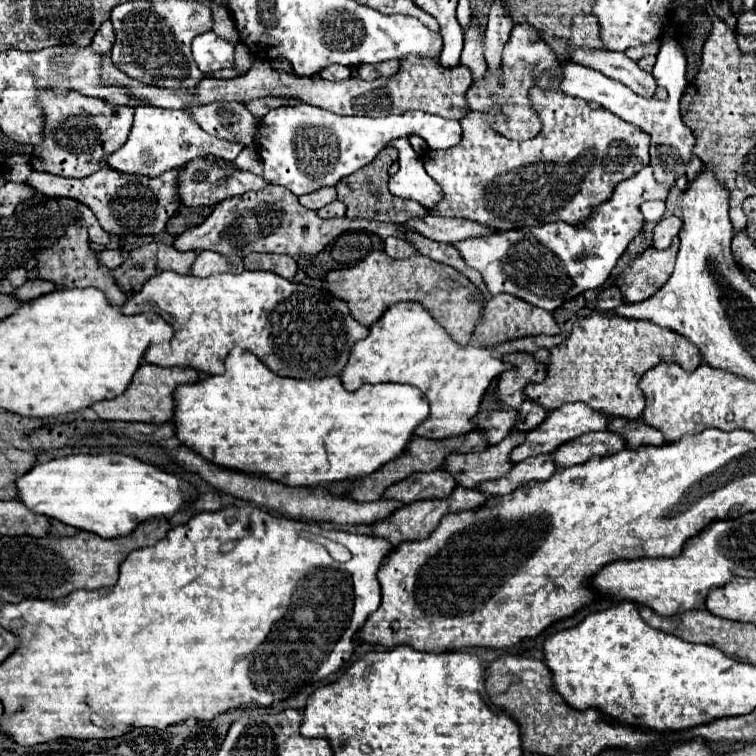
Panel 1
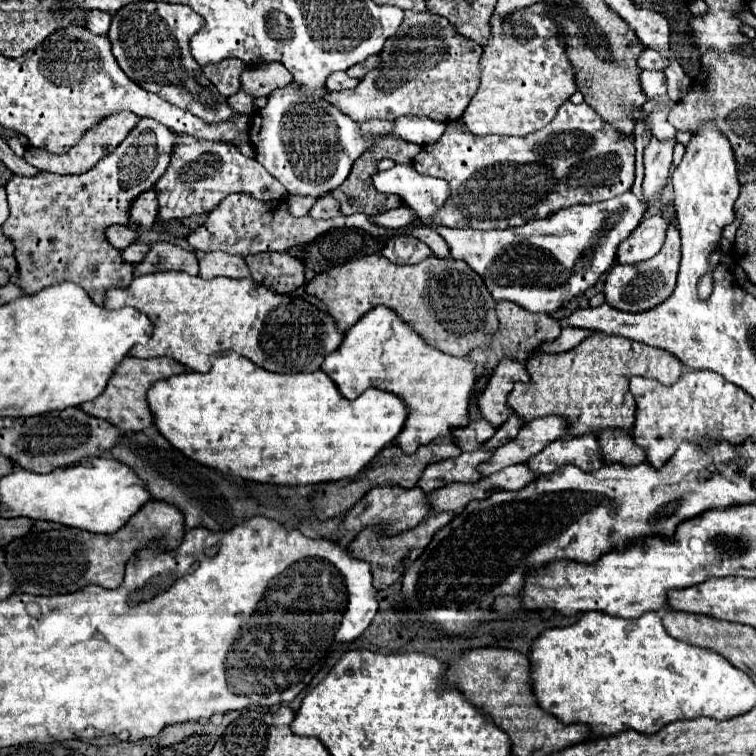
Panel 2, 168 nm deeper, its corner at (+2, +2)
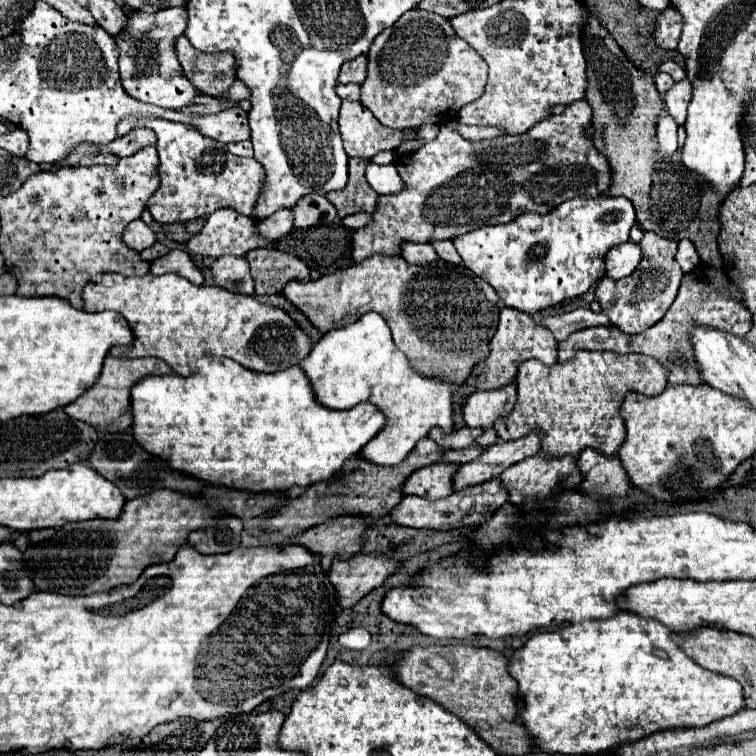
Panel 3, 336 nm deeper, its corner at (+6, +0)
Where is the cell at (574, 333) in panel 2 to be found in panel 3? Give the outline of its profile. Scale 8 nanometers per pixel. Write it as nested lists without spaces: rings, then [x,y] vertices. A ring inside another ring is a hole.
[[[707,264],[697,266],[697,270],[683,276],[679,294],[673,302],[673,306],[667,310],[663,320],[659,320],[655,326],[645,330],[643,334],[625,334],[619,328],[607,328],[607,326],[595,326],[573,332],[567,340],[559,342],[559,362],[567,362],[573,358],[579,350],[611,350],[617,354],[645,354],[669,370],[669,384],[701,384],[701,376],[697,374],[697,364],[693,362],[693,350],[689,350],[689,330],[693,326],[711,326],[725,332],[733,332],[737,336],[745,336],[751,328],[751,314],[745,306],[735,302],[727,292],[727,276],[721,268],[713,268]]]

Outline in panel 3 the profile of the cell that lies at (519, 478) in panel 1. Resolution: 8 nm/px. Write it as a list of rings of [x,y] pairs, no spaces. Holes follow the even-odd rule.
[[[493,478],[483,484],[457,490],[457,492],[449,494],[447,498],[439,498],[439,500],[427,500],[421,496],[403,496],[403,500],[399,502],[399,508],[393,508],[389,516],[395,524],[401,524],[401,526],[433,528],[433,530],[449,530],[451,528],[453,530],[453,528],[477,524],[481,520],[481,518],[477,518],[477,514],[481,514],[481,516],[493,514],[493,510],[497,510],[497,506],[507,502],[507,498],[509,498],[509,492],[505,492],[505,486],[501,484],[501,480]]]

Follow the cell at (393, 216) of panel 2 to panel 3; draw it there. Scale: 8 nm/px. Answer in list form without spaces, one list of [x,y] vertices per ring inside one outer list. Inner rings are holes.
[[[361,212],[361,214],[351,214],[349,218],[343,218],[341,222],[347,228],[351,228],[351,230],[359,230],[359,228],[363,228],[363,226],[367,226],[371,222],[371,216],[365,214],[365,212]]]

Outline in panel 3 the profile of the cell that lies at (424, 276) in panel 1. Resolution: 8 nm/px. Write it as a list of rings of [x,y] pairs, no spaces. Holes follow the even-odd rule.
[[[381,254],[369,256],[363,262],[343,268],[339,272],[325,274],[319,280],[289,282],[289,286],[285,286],[283,290],[283,296],[293,302],[321,332],[345,328],[371,310],[381,314],[391,328],[393,342],[415,364],[415,368],[425,374],[449,378],[451,382],[463,382],[469,376],[471,368],[489,354],[489,340],[497,330],[501,310],[495,290],[463,264],[437,260],[433,264],[413,266],[399,256]]]

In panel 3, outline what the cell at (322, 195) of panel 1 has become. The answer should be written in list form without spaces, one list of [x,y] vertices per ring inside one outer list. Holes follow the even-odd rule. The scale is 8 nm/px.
[[[281,208],[273,216],[261,220],[261,234],[265,234],[265,238],[279,240],[291,230],[293,230],[293,210],[291,208]]]

